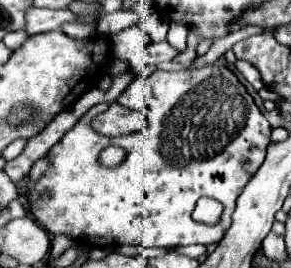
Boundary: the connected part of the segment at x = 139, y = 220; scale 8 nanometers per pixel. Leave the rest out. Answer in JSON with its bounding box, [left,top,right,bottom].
[31,63,271,249]

